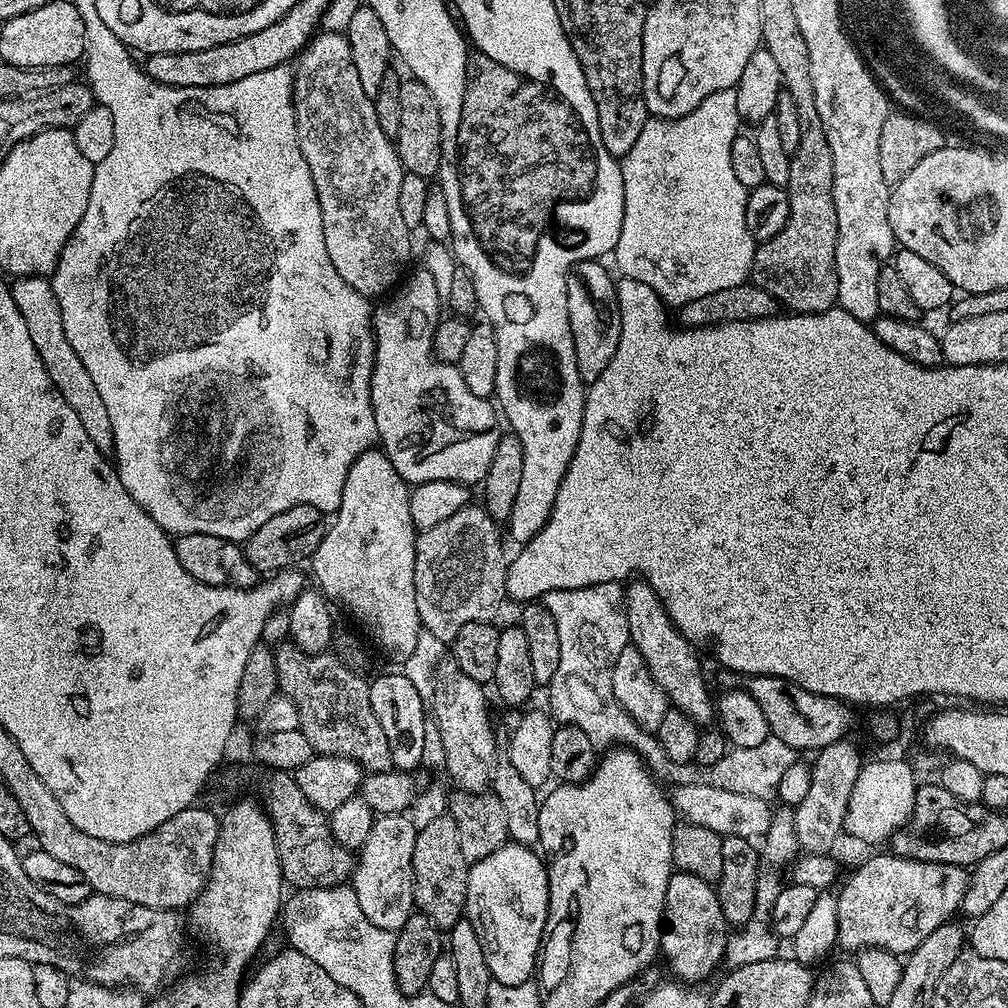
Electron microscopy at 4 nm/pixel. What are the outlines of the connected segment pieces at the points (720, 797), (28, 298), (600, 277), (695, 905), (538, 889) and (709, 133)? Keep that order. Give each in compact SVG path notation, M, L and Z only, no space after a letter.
M713 782L699 784L678 784L671 789L670 799L677 817L681 821L698 826L706 826L719 836L737 836L750 840L755 836L765 836L770 830L773 809L769 801L751 797L750 794L734 793L729 790L718 790Z
M21 276L11 281L10 287L14 306L18 306L18 310L22 310L26 331L29 332L30 338L34 342L34 350L38 350L38 358L42 358L42 366L46 366L46 374L50 374L50 382L54 382L58 394L62 394L62 398L66 398L66 402L70 402L74 414L78 414L90 442L94 442L94 446L98 446L100 452L111 453L114 449L114 428L110 426L110 414L107 413L106 405L103 404L102 397L98 395L98 390L95 388L86 366L82 366L82 358L78 358L74 346L70 346L70 338L66 338L66 326L62 326L62 306L58 306L58 294L54 294L51 279L42 276Z
M599 259L578 262L568 272L566 286L566 310L570 318L570 334L574 338L574 358L578 362L578 374L585 386L592 384L600 377L602 370L610 366L610 358L614 358L614 350L618 350L620 337L620 307L616 297L616 280L603 268Z
M673 871L666 886L660 952L668 959L673 977L684 982L700 982L711 968L724 964L724 951L730 935L728 919L722 914L715 887L694 874Z
M509 842L494 850L494 854L486 854L486 858L471 865L466 882L464 911L474 930L478 930L478 942L482 942L482 954L492 979L502 982L502 986L529 983L538 968L545 937L544 927L548 921L548 869L541 853L529 845Z
M735 88L718 90L710 94L690 114L686 114L677 120L661 120L650 118L646 126L642 126L642 134L638 134L638 142L634 142L634 147L630 149L630 154L622 158L620 169L624 179L624 217L622 218L622 234L618 238L618 246L614 253L616 264L620 267L621 277L629 276L654 290L660 295L665 305L684 304L680 308L679 323L684 328L712 328L715 324L725 324L726 322L746 322L747 320L761 320L777 315L778 305L776 299L766 290L762 290L757 284L745 282L749 279L752 271L752 259L756 253L758 244L753 240L750 230L746 230L746 198L749 189L738 182L738 177L734 175L734 165L730 162L730 150L736 136L741 135L742 117L738 114L738 94Z

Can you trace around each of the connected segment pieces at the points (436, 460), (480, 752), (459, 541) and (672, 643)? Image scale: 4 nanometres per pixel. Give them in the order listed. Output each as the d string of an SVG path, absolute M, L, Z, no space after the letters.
M423 266L417 268L417 272L412 277L409 275L383 301L385 304L372 313L376 361L372 363L370 402L374 410L376 435L383 452L388 455L390 462L394 462L394 470L398 470L409 486L428 482L468 484L476 468L478 472L485 467L486 454L491 454L494 446L498 446L502 435L501 429L496 429L498 412L491 399L478 398L478 394L473 394L466 387L457 365L444 364L433 356L434 330L442 318L442 298L436 292L436 283L428 275L428 269Z
M444 662L436 668L432 688L432 700L430 696L430 716L441 734L442 747L445 751L443 771L448 772L450 779L456 783L455 787L461 792L483 793L492 783L492 770L498 763L496 756L496 738L492 734L492 720L484 709L485 689L472 678L466 678L460 667L454 662Z
M457 507L438 526L416 537L414 558L414 590L418 614L423 628L438 639L450 642L466 626L466 622L491 621L492 615L506 600L504 583L509 561L504 560L497 521L488 517L483 507Z
M633 579L624 588L624 609L631 647L642 654L654 682L658 682L660 689L668 695L669 705L686 714L696 724L711 725L708 723L714 720L714 696L708 693L708 684L704 681L701 653L676 629L658 594L654 594L646 581Z

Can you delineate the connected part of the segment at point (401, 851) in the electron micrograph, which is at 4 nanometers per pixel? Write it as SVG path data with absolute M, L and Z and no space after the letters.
M407 815L399 816L376 816L372 822L370 834L366 834L364 845L358 849L358 855L354 860L354 867L350 877L350 887L354 890L354 894L358 898L358 906L362 906L362 914L366 914L366 918L370 918L370 922L374 922L374 926L382 926L382 930L397 933L402 926L406 926L406 918L410 918L414 911L414 901L412 898L412 863L414 862L414 842L416 841L417 830L412 825Z

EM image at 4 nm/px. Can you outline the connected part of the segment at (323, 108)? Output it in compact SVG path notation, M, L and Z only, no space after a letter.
M323 31L304 48L299 62L300 65L295 65L292 81L298 146L302 150L302 158L306 158L306 166L310 166L310 178L314 178L314 190L322 210L326 254L330 254L334 270L342 274L342 282L363 296L383 297L401 283L405 275L404 267L412 256L412 240L408 237L411 236L410 230L406 222L402 222L402 210L398 207L404 167L400 165L393 137L382 134L382 126L378 126L373 97L362 90L347 35Z

